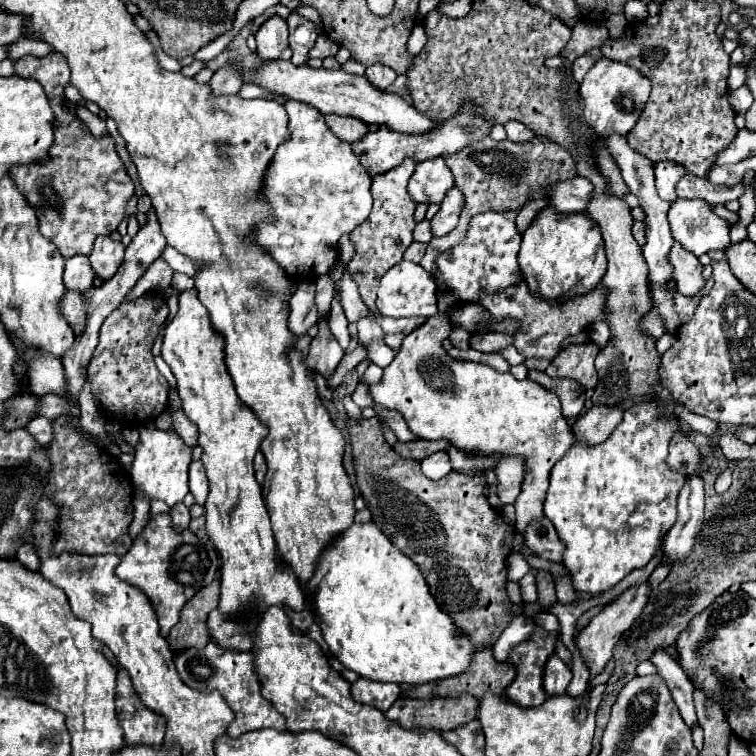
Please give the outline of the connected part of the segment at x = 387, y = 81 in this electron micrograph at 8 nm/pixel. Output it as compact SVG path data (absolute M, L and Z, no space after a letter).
M375 63L375 65L367 67L365 77L369 77L369 83L371 83L371 85L377 85L379 89L387 89L387 87L395 81L397 73L395 73L391 67L385 67L385 65L381 65L381 63Z

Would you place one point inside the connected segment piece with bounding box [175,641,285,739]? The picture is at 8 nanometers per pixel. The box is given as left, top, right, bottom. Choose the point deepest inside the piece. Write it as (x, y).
(232, 674)

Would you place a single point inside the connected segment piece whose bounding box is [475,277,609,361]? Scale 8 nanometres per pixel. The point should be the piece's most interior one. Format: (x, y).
(543, 325)

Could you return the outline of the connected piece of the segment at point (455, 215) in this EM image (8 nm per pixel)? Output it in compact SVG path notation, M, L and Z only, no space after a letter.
M451 187L441 203L441 209L439 213L431 219L431 229L433 229L433 235L447 235L449 231L453 231L457 227L457 221L459 221L459 213L465 205L465 199L463 199L463 193L457 189L457 187Z

